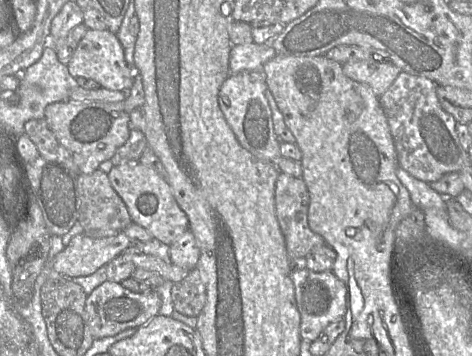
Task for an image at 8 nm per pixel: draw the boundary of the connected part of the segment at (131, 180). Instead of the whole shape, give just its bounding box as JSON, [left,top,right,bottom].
[107,162,189,246]

